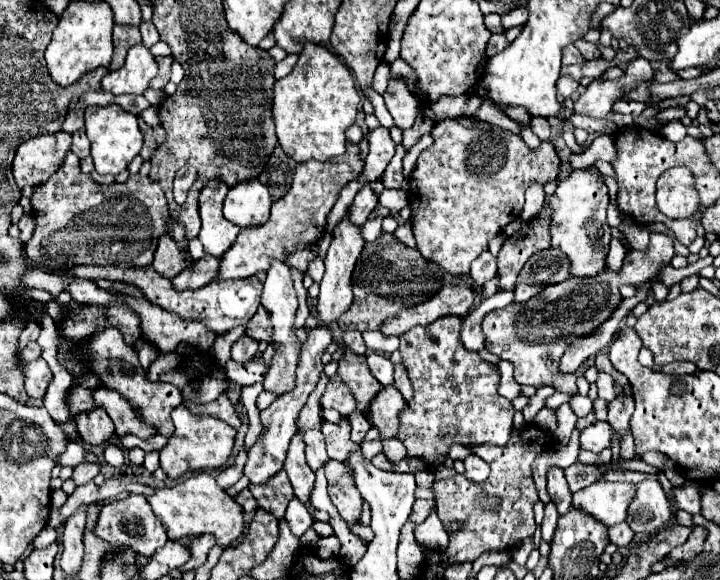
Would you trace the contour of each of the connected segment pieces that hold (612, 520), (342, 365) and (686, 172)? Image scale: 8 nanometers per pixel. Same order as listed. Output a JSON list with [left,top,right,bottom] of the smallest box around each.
[[571,480,633,528],[337,344,383,412],[657,168,699,218]]

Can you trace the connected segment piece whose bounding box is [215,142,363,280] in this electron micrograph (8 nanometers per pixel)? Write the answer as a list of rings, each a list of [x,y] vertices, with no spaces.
[[[347,142],[347,150],[343,156],[335,156],[325,162],[309,160],[309,162],[299,164],[295,170],[291,190],[283,198],[273,202],[269,220],[261,226],[241,228],[233,246],[219,260],[219,270],[217,270],[215,280],[249,278],[249,276],[261,274],[267,270],[271,256],[285,260],[285,254],[291,254],[297,248],[315,244],[323,236],[327,214],[333,208],[341,188],[349,180],[355,180],[361,174],[361,170],[363,170],[363,160],[359,158],[359,146],[353,146],[349,142]]]

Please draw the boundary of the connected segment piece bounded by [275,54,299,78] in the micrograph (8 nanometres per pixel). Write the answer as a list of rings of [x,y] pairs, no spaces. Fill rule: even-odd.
[[[289,54],[285,60],[281,60],[281,62],[275,66],[275,76],[277,76],[277,78],[283,78],[283,76],[287,76],[287,74],[293,70],[293,66],[295,66],[297,58],[299,58],[299,56],[295,56],[295,54]]]

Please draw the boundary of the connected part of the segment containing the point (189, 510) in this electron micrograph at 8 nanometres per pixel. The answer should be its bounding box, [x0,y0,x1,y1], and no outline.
[145,472,245,546]

